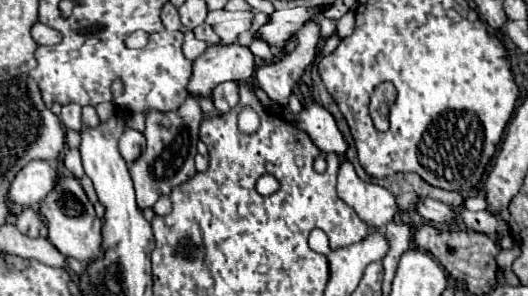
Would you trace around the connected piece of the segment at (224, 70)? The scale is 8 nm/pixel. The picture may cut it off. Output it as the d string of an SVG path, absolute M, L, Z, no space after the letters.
M238 42L208 46L206 52L194 60L188 92L194 96L210 96L210 92L222 82L246 82L252 76L252 70L254 54L248 46Z

